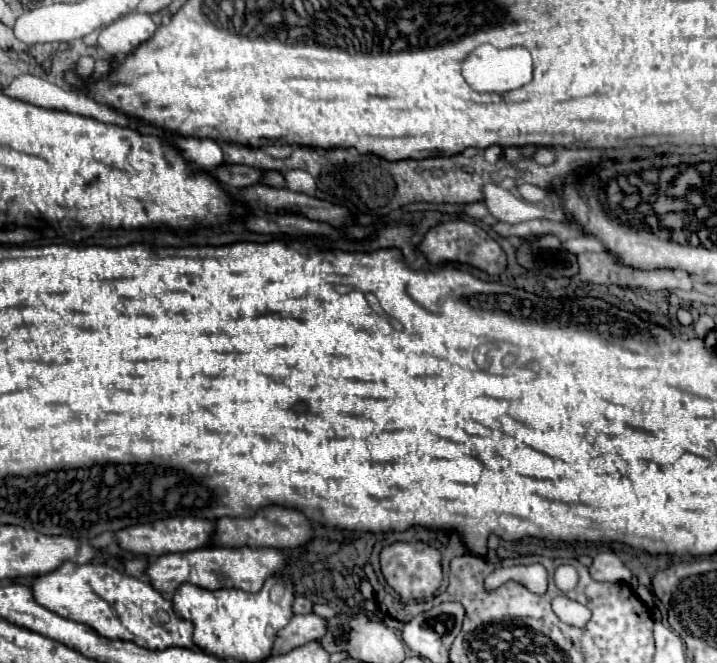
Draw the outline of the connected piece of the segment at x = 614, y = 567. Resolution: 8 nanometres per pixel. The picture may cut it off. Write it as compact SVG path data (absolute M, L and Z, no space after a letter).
M604 551L594 557L590 565L590 575L596 581L610 581L610 583L628 583L632 577L630 571L612 551Z

